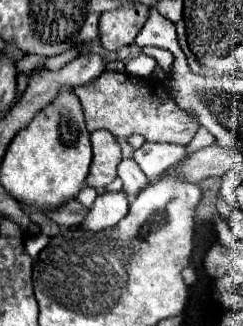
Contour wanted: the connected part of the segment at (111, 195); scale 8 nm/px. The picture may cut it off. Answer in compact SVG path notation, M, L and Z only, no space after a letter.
M105 192L97 196L81 228L103 230L115 226L121 218L125 218L127 212L129 212L129 198L125 192Z

